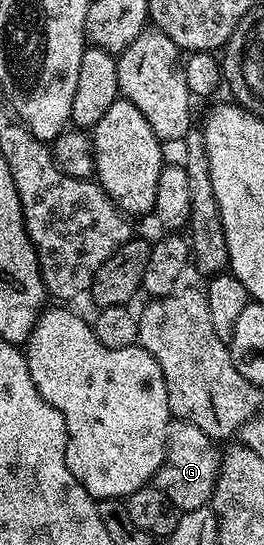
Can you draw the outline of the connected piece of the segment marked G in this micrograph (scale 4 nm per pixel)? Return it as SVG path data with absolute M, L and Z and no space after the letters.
M174 419L169 426L169 446L165 450L165 462L155 477L156 487L163 489L167 498L171 498L173 505L181 512L199 510L212 501L217 473L220 471L221 452L213 437L191 422Z

